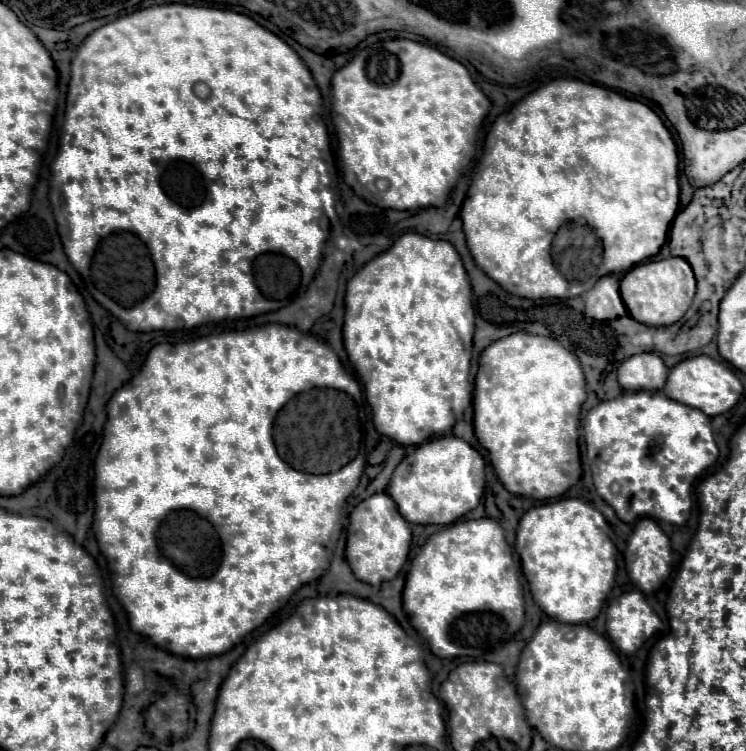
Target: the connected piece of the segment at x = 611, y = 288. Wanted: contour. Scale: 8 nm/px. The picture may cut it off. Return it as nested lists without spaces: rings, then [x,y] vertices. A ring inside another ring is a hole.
[[[604,276],[588,294],[584,294],[586,314],[596,320],[612,320],[626,314],[626,306],[618,292],[618,278]]]

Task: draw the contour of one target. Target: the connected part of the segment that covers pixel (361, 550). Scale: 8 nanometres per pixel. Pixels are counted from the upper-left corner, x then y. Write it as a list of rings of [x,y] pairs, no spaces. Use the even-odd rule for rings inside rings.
[[[386,492],[372,494],[362,500],[350,514],[350,526],[346,530],[345,556],[354,576],[368,584],[382,584],[396,578],[410,553],[410,526],[400,516],[396,502]]]

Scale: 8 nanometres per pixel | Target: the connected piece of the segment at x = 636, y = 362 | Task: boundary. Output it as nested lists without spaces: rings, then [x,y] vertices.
[[[654,352],[634,354],[618,366],[618,384],[624,390],[662,390],[666,376],[668,368]]]

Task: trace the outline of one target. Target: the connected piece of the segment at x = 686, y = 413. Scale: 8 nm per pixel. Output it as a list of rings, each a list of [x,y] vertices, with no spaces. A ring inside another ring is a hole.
[[[628,392],[596,404],[580,428],[579,440],[584,440],[588,448],[596,492],[614,508],[618,518],[628,524],[640,518],[684,524],[690,516],[694,480],[718,460],[719,454],[710,418],[692,406],[672,402],[662,392]]]

